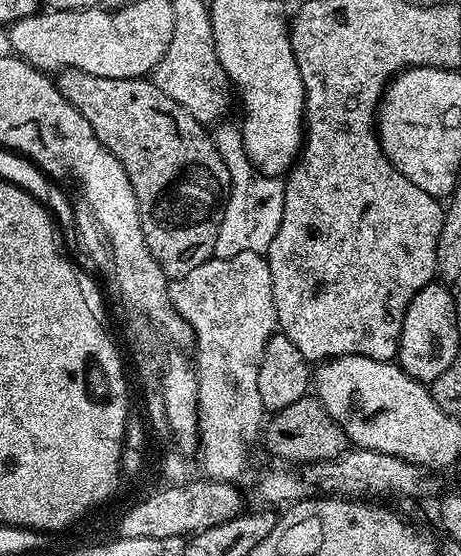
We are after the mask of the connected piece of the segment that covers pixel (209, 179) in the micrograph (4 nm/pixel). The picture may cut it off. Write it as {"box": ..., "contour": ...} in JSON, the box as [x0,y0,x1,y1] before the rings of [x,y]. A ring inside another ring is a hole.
{"box":[54,69,231,279],"contour":[[[59,69],[54,83],[61,91],[63,98],[69,103],[73,103],[73,107],[77,107],[77,111],[81,111],[81,115],[85,115],[85,119],[89,119],[89,127],[93,127],[93,135],[97,135],[97,139],[101,139],[103,146],[125,167],[125,171],[129,175],[129,183],[133,185],[133,195],[137,195],[137,207],[141,215],[141,231],[145,235],[145,243],[149,247],[153,259],[157,259],[159,266],[167,272],[168,278],[174,279],[189,275],[189,271],[193,271],[193,267],[201,267],[201,263],[210,261],[215,256],[217,231],[221,227],[221,219],[227,206],[227,194],[231,192],[231,180],[229,179],[229,171],[223,165],[221,155],[215,146],[215,138],[209,132],[208,126],[193,119],[189,110],[181,107],[181,103],[169,99],[169,95],[165,95],[165,91],[161,91],[151,79],[141,77],[105,79],[101,75],[89,75],[80,69]]]}

